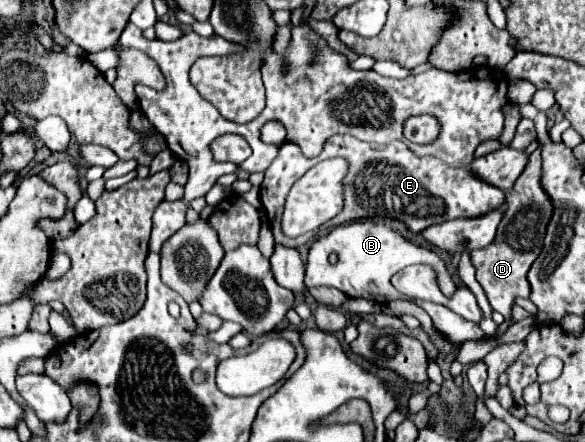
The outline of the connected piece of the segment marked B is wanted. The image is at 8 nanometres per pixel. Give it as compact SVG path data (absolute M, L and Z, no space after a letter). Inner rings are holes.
M353 221L349 225L335 227L333 231L319 237L311 245L309 257L307 257L307 275L305 275L305 279L307 279L309 287L335 287L351 299L365 297L365 299L373 299L377 303L387 303L387 299L389 301L403 299L403 295L397 293L397 289L391 285L391 277L397 271L401 271L403 267L413 265L413 263L425 263L429 267L433 267L443 293L445 295L453 293L455 283L451 281L451 275L449 275L443 259L435 251L427 251L423 247L413 245L411 241L403 239L399 233L395 233L387 225ZM333 253L337 255L337 263L331 265L329 257Z

